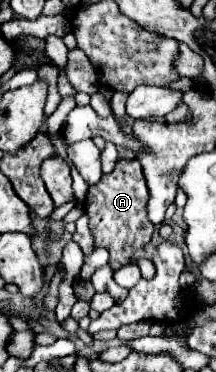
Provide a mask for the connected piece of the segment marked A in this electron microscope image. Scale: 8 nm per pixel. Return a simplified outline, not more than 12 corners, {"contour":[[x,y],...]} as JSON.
{"contour":[[136,158],[90,186],[84,210],[114,270],[154,234]]}

